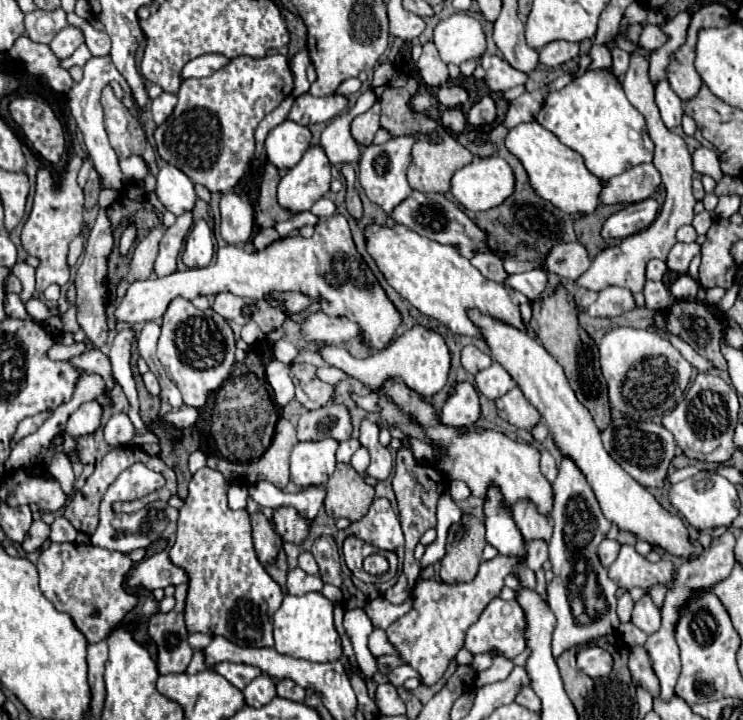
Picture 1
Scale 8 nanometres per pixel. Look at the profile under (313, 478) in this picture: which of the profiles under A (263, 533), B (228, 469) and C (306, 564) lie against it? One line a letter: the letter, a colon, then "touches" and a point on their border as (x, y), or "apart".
A: apart
B: touches (289, 461)
C: apart

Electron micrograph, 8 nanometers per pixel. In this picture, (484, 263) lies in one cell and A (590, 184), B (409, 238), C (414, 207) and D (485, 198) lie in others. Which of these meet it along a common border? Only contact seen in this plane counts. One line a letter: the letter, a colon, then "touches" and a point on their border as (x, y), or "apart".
A: apart
B: touches (482, 273)
C: touches (480, 252)
D: apart

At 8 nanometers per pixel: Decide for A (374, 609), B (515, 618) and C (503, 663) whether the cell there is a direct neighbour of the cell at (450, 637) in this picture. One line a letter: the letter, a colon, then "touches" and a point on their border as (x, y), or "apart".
A: touches (404, 614)
B: touches (477, 619)
C: apart

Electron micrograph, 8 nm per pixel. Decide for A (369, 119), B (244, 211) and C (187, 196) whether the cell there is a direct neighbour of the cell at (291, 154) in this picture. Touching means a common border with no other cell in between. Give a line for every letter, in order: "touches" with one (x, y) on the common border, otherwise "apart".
A: apart
B: apart
C: apart

